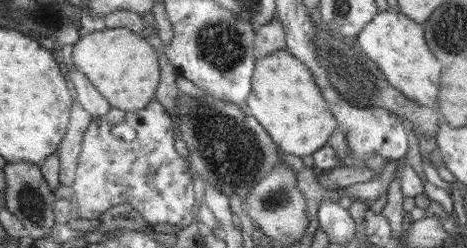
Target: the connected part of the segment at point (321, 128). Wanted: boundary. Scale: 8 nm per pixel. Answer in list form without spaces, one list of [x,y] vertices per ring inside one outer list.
[[[286,46],[272,54],[257,57],[251,91],[246,101],[250,114],[267,130],[281,150],[301,158],[326,145],[338,127],[312,73],[303,62],[289,53]]]

